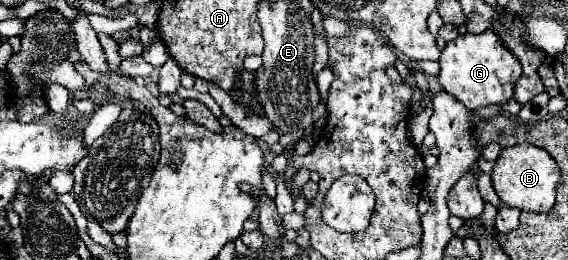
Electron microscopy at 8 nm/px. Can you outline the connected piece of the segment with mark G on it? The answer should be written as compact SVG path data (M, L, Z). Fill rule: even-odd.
M487 30L479 36L459 34L455 40L447 42L447 48L439 58L441 88L453 94L469 110L479 110L489 104L505 104L513 98L513 84L521 76L519 60L501 44L499 36L493 30Z

